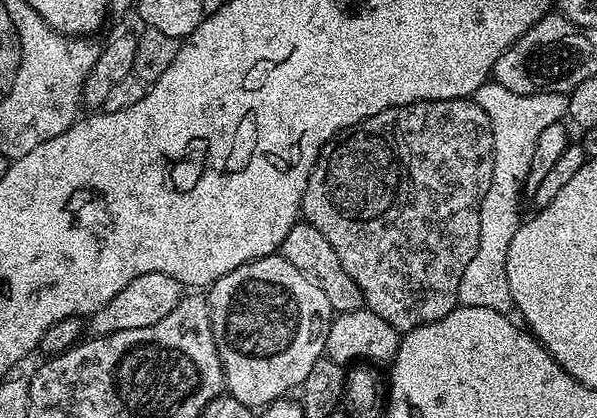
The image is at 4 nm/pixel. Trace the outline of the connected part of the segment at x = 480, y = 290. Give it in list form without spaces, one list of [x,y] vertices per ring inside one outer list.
[[[488,81],[476,89],[473,98],[481,109],[485,109],[485,117],[489,117],[493,129],[493,177],[481,201],[481,237],[477,253],[473,253],[473,261],[465,265],[465,273],[461,273],[458,306],[507,313],[514,308],[515,302],[513,293],[509,293],[505,261],[509,257],[509,241],[513,241],[513,233],[517,233],[521,222],[515,199],[524,198],[523,182],[529,177],[529,164],[533,161],[533,147],[537,145],[538,135],[546,126],[567,119],[567,95],[513,93],[500,83]]]

